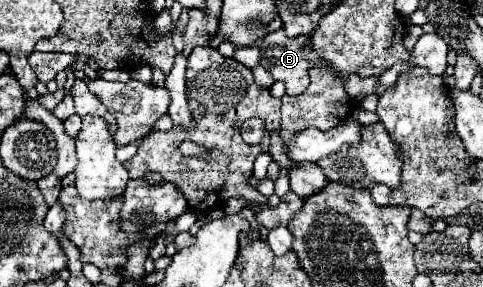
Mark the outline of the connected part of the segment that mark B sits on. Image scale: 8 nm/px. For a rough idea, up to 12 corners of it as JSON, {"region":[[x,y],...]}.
{"region":[[282,29],[262,39],[262,67],[284,81],[288,95],[304,93],[308,71],[326,61],[308,37]]}

